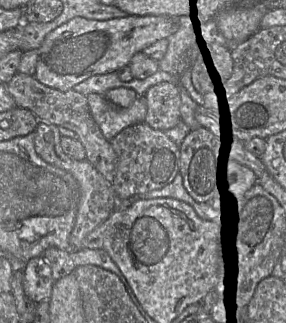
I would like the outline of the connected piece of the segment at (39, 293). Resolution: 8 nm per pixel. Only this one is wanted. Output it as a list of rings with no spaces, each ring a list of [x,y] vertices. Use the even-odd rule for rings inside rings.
[[[43,256],[31,258],[25,264],[23,288],[32,301],[49,301],[54,283],[51,266]]]

